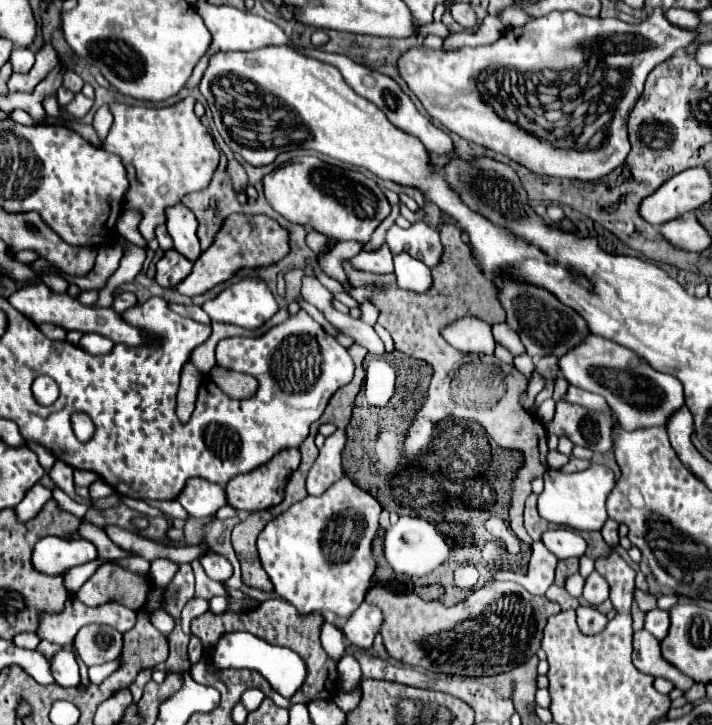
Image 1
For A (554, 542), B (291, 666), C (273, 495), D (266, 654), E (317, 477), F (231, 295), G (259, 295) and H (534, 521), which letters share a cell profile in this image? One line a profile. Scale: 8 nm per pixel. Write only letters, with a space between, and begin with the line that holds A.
A
B D
C
E
F G
H

